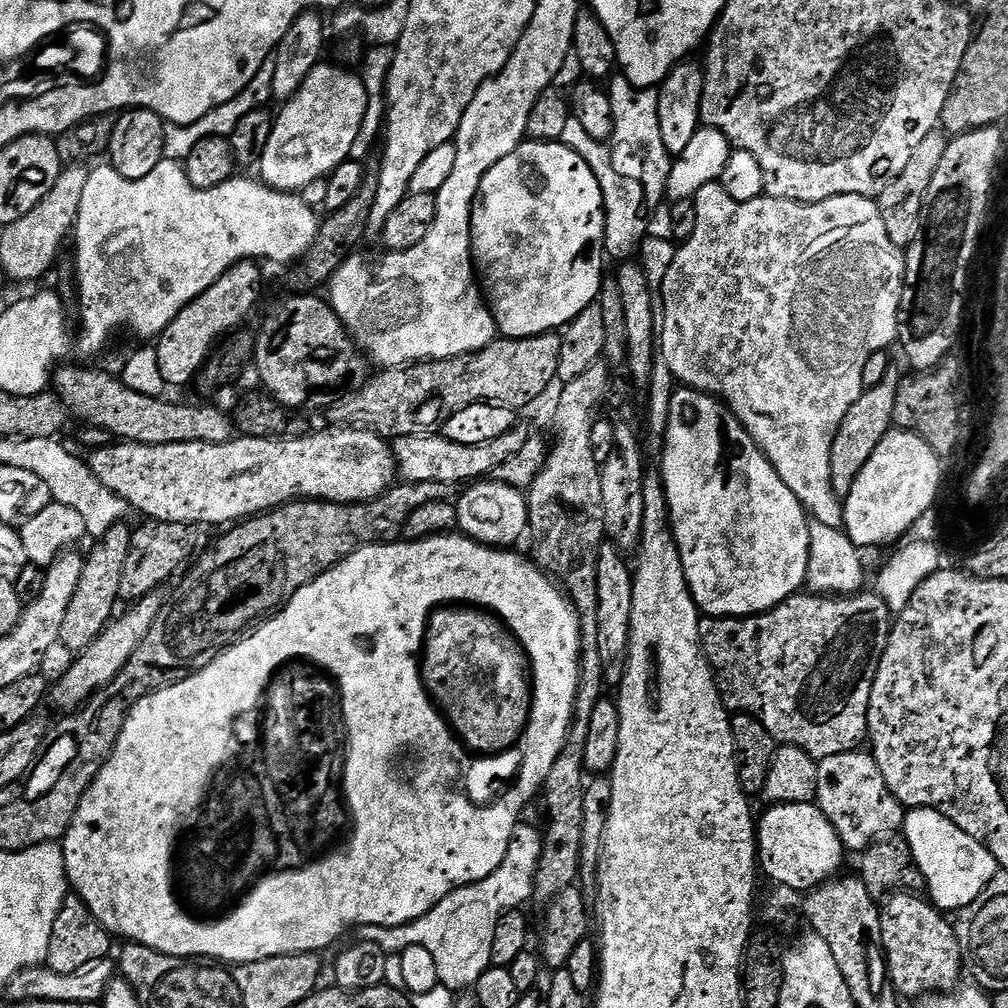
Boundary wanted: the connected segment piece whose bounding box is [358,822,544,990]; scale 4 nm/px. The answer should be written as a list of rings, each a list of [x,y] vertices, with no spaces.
[[[517,823],[506,858],[502,862],[502,866],[498,866],[498,870],[494,870],[494,874],[490,874],[484,880],[468,884],[464,888],[455,888],[449,896],[442,898],[442,902],[435,904],[425,916],[409,924],[403,924],[397,928],[379,928],[373,924],[363,925],[359,929],[359,939],[368,940],[371,944],[377,944],[379,948],[385,950],[393,948],[393,953],[396,954],[410,946],[426,946],[426,950],[430,950],[430,955],[434,957],[434,962],[438,965],[438,978],[443,987],[453,990],[475,989],[478,978],[482,978],[486,969],[493,967],[494,930],[498,926],[498,922],[505,912],[519,909],[524,906],[520,904],[533,899],[532,886],[536,875],[536,866],[540,862],[540,856],[544,853],[544,841],[541,829],[539,831],[524,823]]]

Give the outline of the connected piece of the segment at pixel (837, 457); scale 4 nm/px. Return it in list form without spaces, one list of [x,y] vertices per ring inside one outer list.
[[[896,366],[889,367],[886,378],[882,378],[882,382],[878,382],[878,386],[865,390],[858,398],[858,402],[854,402],[854,406],[850,406],[846,418],[842,418],[842,426],[838,426],[838,434],[834,438],[834,446],[830,450],[830,480],[836,496],[843,498],[850,494],[850,490],[854,490],[854,482],[858,482],[858,474],[862,474],[862,466],[866,466],[866,462],[870,462],[870,454],[874,454],[874,450],[878,450],[878,442],[882,442],[882,438],[886,438],[886,434],[893,431],[894,401],[898,398],[898,386],[901,379],[902,372],[899,372]]]

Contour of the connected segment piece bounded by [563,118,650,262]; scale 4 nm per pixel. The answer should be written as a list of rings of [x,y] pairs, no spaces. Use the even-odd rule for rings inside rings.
[[[572,118],[572,128],[568,130],[568,139],[563,143],[572,142],[568,147],[576,144],[574,151],[580,155],[594,170],[594,178],[598,178],[598,186],[602,186],[604,195],[604,250],[609,257],[612,256],[616,262],[631,261],[639,253],[640,244],[649,235],[650,230],[644,227],[644,200],[640,200],[640,188],[636,184],[628,184],[628,180],[620,180],[620,172],[617,171],[616,160],[613,157],[613,149],[607,143],[596,141],[586,134],[586,130],[580,132],[582,125]],[[636,188],[636,192],[632,192]]]

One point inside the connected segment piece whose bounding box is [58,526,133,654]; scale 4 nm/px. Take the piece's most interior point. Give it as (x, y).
(98, 592)

